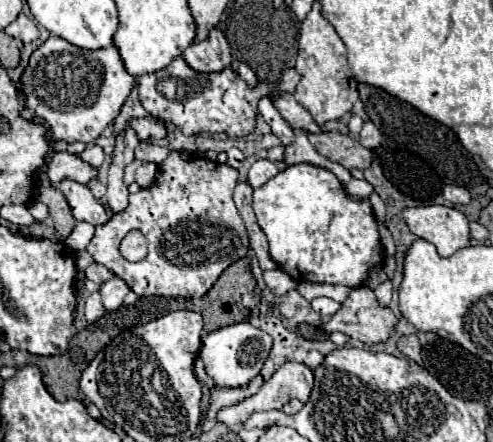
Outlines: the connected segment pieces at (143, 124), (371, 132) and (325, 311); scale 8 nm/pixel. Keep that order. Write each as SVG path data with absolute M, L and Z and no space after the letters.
M131 119L127 123L127 127L135 129L137 131L137 137L141 141L145 141L147 137L155 137L155 139L161 139L167 135L167 129L157 121L157 119Z
M367 121L365 125L363 125L363 129L361 129L361 137L359 137L359 141L361 141L361 145L363 147L367 147L367 149L375 149L375 147L379 147L381 145L381 131L371 123L371 121Z
M317 297L317 299L311 301L311 305L313 305L313 309L315 309L319 315L333 315L333 313L341 307L339 303L335 303L335 301L327 299L327 297Z

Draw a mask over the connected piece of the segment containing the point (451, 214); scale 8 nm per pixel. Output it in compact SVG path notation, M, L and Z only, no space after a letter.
M413 207L403 211L403 219L409 231L433 243L441 257L451 257L469 245L469 221L453 207Z

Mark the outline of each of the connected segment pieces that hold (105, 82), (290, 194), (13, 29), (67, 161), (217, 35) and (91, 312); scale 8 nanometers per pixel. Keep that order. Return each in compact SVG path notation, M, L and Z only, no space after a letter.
M51 35L31 55L29 67L23 73L23 93L27 97L23 117L33 117L33 113L35 113L41 119L45 119L45 123L49 125L51 137L55 141L65 139L67 143L73 143L73 141L95 143L95 139L101 135L101 131L115 121L115 117L119 115L119 111L133 87L135 87L135 77L127 73L123 59L119 57L119 49L115 49L115 45L87 51L87 49L75 47L73 43L69 43L57 35Z
M299 163L283 169L283 173L277 173L263 187L253 191L253 209L257 223L269 241L269 253L273 261L297 283L329 283L355 289L365 285L371 269L385 263L383 245L379 241L379 227L371 203L363 197L347 195L343 183L323 167Z
M23 13L5 29L5 33L11 35L11 37L21 39L23 43L31 43L31 41L39 39L39 29L37 29L35 21L29 19L29 17L25 17Z
M61 151L61 153L55 153L53 159L49 161L47 175L49 175L51 183L59 183L63 179L73 179L77 183L87 185L91 179L97 177L97 169L93 165L87 165L81 157L73 155L73 153Z
M215 27L209 37L201 43L193 43L189 49L185 49L183 59L201 73L211 73L211 71L223 71L225 67L231 65L231 47L225 37L225 33Z
M91 293L87 297L87 303L85 303L85 319L87 319L87 323L95 323L103 313L105 313L105 309L101 305L99 293Z

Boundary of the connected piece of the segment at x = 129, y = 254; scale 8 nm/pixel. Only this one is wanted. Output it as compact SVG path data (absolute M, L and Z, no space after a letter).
M139 231L127 233L127 237L121 243L121 253L129 261L141 261L147 255L147 241Z

